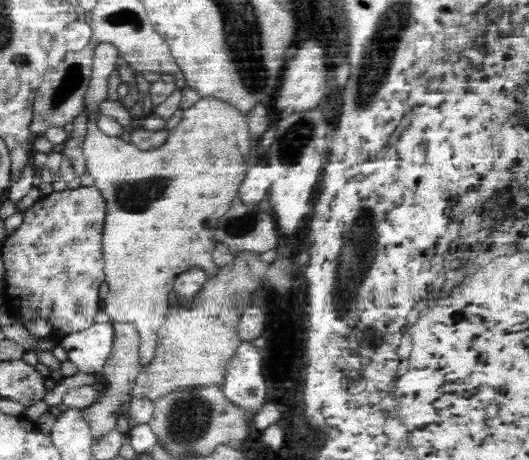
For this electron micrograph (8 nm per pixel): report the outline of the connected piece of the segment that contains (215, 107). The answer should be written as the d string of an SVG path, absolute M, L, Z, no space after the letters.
M200 97L182 112L178 124L167 131L166 142L154 150L143 151L121 138L104 134L97 124L88 123L83 142L87 178L106 203L101 250L105 281L109 293L105 300L111 323L131 323L139 332L139 359L146 366L156 350L157 331L168 312L168 294L176 277L189 268L204 270L207 277L220 273L212 262L217 240L214 230L219 219L230 209L248 170L248 152L254 142L249 133L246 113L214 97Z

